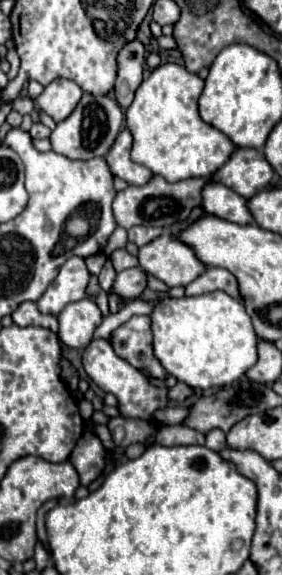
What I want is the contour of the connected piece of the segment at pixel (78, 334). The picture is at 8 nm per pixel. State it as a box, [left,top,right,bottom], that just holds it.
[58,298,102,348]

